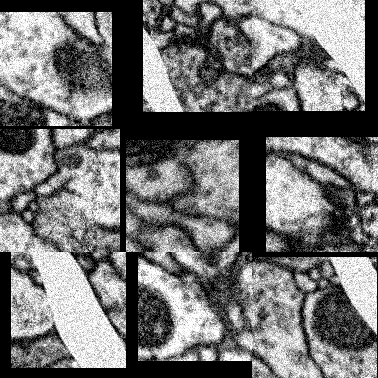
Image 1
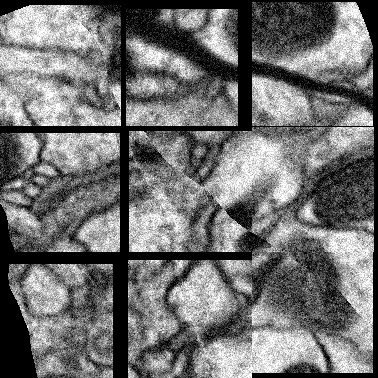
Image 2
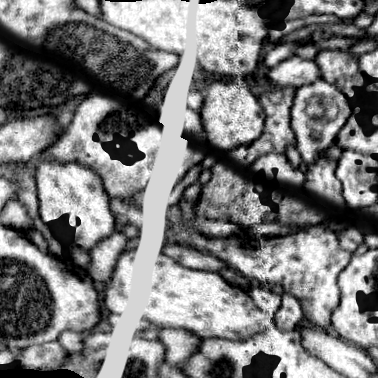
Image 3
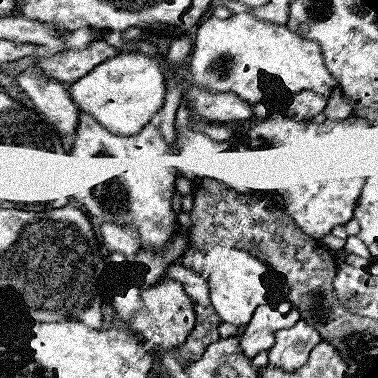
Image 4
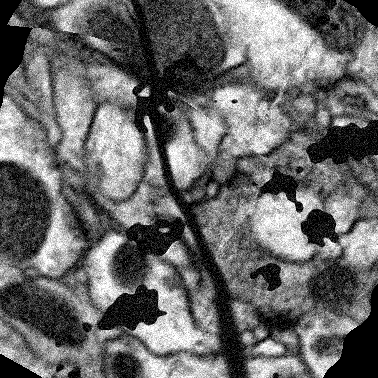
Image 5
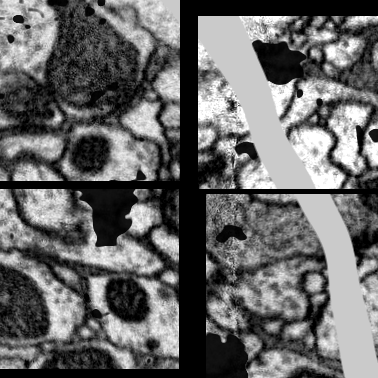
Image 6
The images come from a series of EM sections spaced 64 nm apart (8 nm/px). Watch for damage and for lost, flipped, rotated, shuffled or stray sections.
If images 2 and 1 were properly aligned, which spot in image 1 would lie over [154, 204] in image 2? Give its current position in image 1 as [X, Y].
[97, 209]

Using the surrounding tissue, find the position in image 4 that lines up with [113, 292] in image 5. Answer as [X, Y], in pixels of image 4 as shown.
[246, 36]

